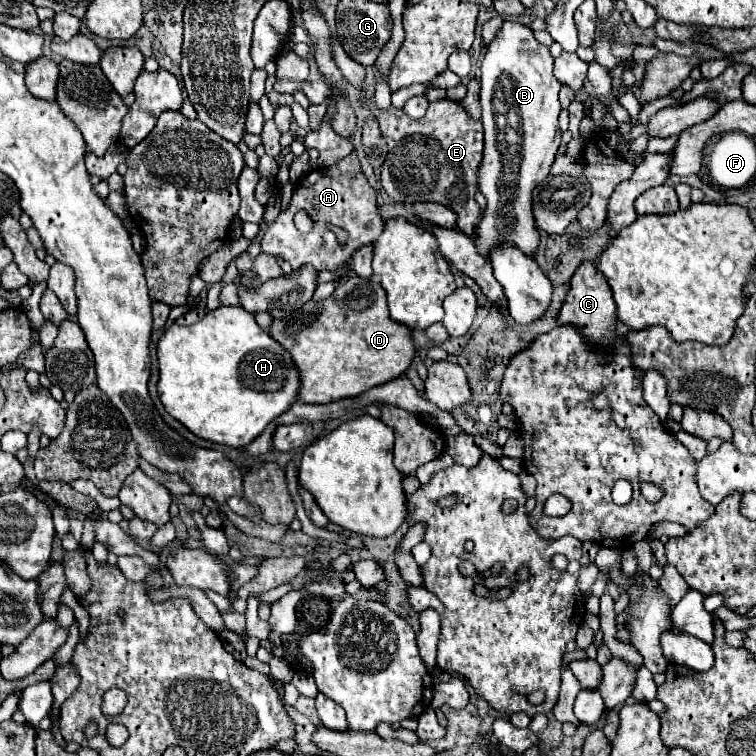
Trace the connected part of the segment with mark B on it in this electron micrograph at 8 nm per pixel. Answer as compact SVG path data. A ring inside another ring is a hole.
M503 22L503 28L487 46L481 64L481 110L485 126L485 152L479 174L479 190L487 198L483 218L475 228L477 250L487 256L495 244L511 242L533 256L539 232L531 212L531 190L545 180L561 144L557 124L559 80L553 74L553 56L539 44L533 30L525 24Z

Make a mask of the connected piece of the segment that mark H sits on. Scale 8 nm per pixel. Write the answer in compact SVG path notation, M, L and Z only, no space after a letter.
M219 306L217 310L211 310L203 316L203 320L199 320L197 324L193 326L177 326L173 324L171 328L165 330L165 334L161 336L159 344L157 344L157 356L159 356L159 384L157 384L157 390L159 390L159 398L165 406L165 410L177 418L181 424L185 424L193 434L205 438L205 440L213 440L217 444L225 444L225 446L233 446L233 448L245 448L247 444L251 444L277 416L281 416L283 412L289 410L289 406L295 402L297 394L299 394L299 388L301 388L301 374L299 374L299 368L297 364L291 360L291 354L277 342L273 340L257 322L255 322L255 316L249 314L247 310L243 310L241 306Z

